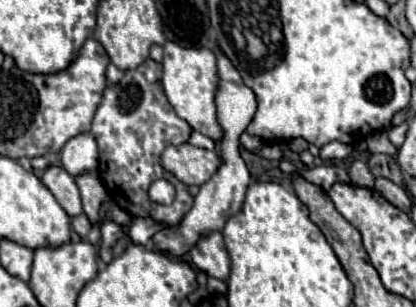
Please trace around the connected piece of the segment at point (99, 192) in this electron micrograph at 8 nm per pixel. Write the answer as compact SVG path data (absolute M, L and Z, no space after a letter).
M91 170L91 172L85 172L85 174L77 174L75 182L77 182L79 190L81 190L83 212L89 216L91 222L97 222L99 220L101 200L107 196L107 190L99 180L97 170Z

